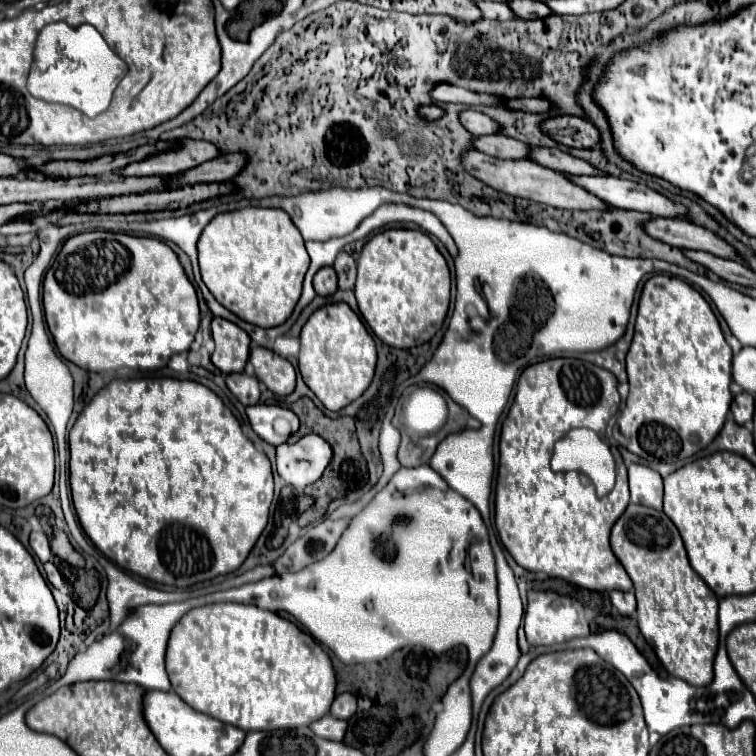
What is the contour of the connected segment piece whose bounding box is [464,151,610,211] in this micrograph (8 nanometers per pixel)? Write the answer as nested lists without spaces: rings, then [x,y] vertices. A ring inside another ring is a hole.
[[[470,151],[464,157],[464,167],[466,167],[468,173],[478,177],[486,185],[490,185],[490,187],[494,187],[502,193],[514,195],[514,197],[530,199],[530,201],[544,203],[544,205],[550,205],[550,207],[556,207],[556,209],[578,209],[578,211],[590,211],[590,209],[606,211],[606,209],[610,209],[610,205],[606,201],[600,201],[600,197],[590,195],[586,189],[576,185],[570,177],[566,177],[566,175],[554,171],[554,169],[542,167],[536,161],[526,161],[526,159],[522,159],[522,161],[514,161],[514,159],[500,161],[496,157],[484,155],[480,151]]]

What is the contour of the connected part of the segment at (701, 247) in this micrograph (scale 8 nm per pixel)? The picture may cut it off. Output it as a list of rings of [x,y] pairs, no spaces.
[[[650,219],[644,227],[652,237],[680,247],[680,249],[694,249],[694,251],[706,251],[722,259],[734,259],[738,263],[744,263],[738,251],[724,239],[720,239],[716,233],[694,225],[686,219]]]

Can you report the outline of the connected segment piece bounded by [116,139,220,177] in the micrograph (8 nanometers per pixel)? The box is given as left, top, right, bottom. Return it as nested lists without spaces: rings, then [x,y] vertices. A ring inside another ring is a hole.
[[[182,139],[182,149],[166,151],[156,157],[150,157],[142,163],[132,163],[126,169],[116,171],[118,175],[126,177],[146,177],[146,175],[176,175],[186,169],[198,167],[204,161],[210,161],[220,155],[220,149],[208,141],[194,141],[194,139]]]

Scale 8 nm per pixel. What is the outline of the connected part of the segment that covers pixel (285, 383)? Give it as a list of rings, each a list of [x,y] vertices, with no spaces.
[[[256,347],[250,353],[258,381],[262,381],[274,395],[290,395],[296,387],[296,371],[292,363],[270,349]]]

